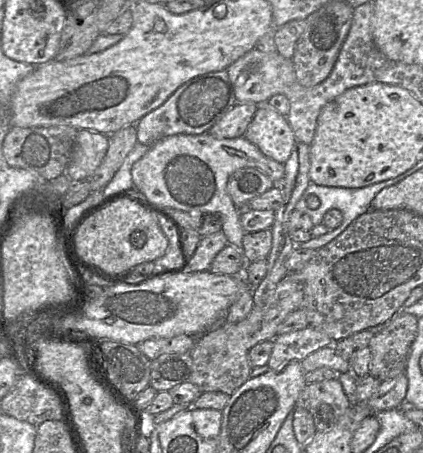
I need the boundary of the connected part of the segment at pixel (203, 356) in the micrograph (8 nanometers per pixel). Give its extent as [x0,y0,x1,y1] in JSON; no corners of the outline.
[188,272,303,395]

